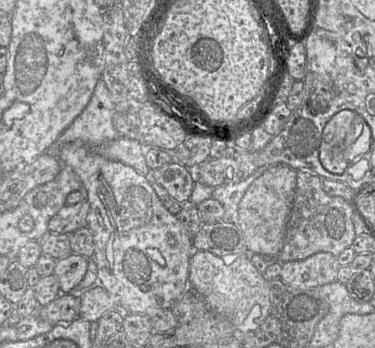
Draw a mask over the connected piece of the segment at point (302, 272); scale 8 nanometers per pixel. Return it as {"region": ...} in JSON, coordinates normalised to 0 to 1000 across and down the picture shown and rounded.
{"region":[[[845,724],[816,744],[752,756],[747,802],[789,830],[840,828],[891,810],[907,759],[875,724]]]}

